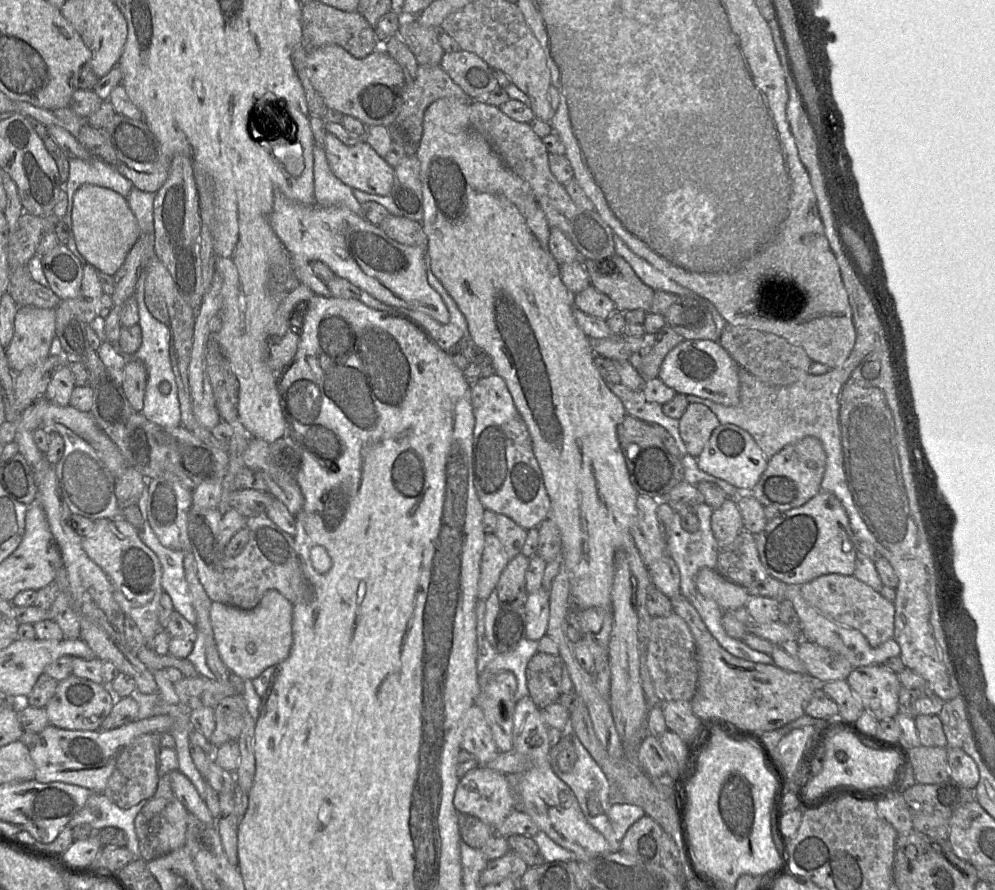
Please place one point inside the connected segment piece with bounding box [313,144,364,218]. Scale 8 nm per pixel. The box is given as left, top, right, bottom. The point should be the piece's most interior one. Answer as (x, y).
(328, 190)

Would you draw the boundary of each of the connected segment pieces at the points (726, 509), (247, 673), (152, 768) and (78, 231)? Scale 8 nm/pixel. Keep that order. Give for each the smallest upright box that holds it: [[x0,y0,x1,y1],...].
[[711,498,744,544],[210,589,293,680],[103,733,161,809],[72,184,141,276]]

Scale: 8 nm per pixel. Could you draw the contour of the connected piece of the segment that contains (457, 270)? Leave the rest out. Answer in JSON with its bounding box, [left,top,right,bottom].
[415,98,637,611]

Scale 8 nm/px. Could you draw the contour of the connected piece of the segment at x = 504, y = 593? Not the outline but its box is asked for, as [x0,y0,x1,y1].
[496,553,530,606]

